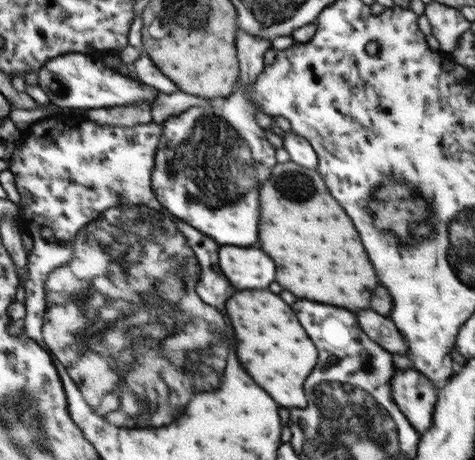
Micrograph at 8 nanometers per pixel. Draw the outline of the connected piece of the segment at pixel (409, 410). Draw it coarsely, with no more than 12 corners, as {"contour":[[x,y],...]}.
{"contour":[[412,368],[395,369],[391,396],[422,435],[439,387]]}

